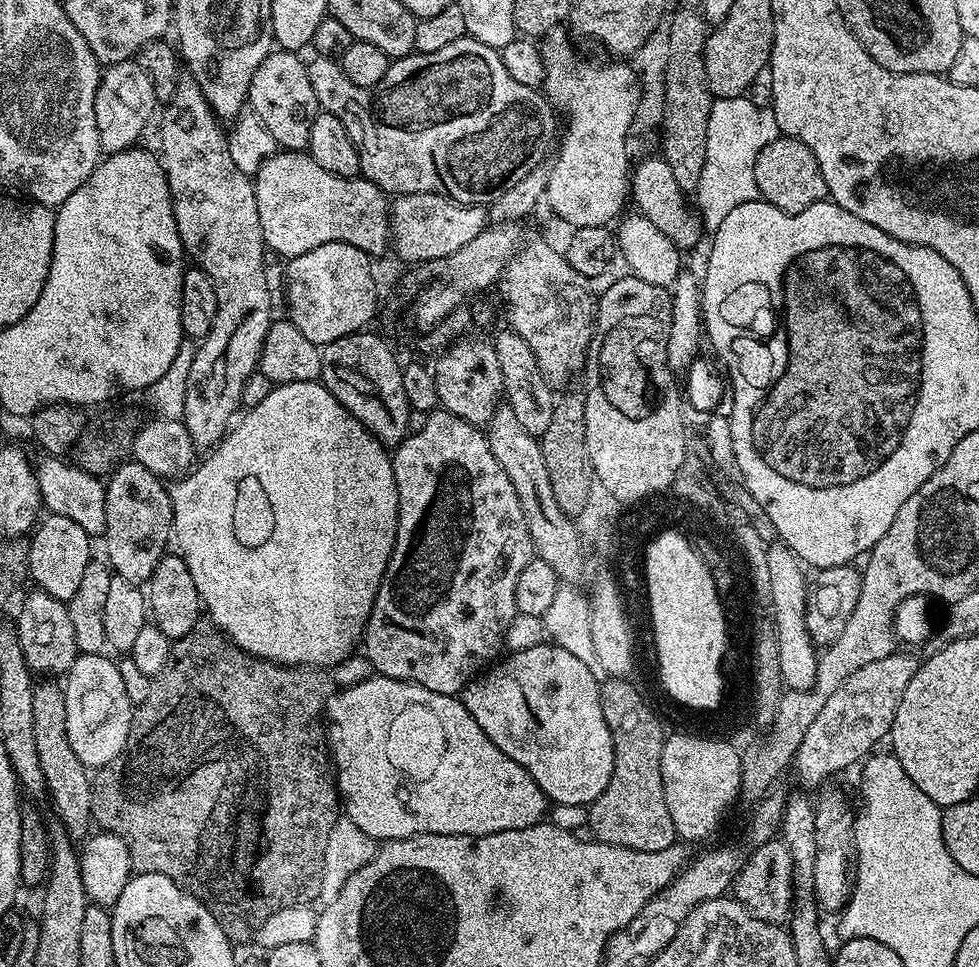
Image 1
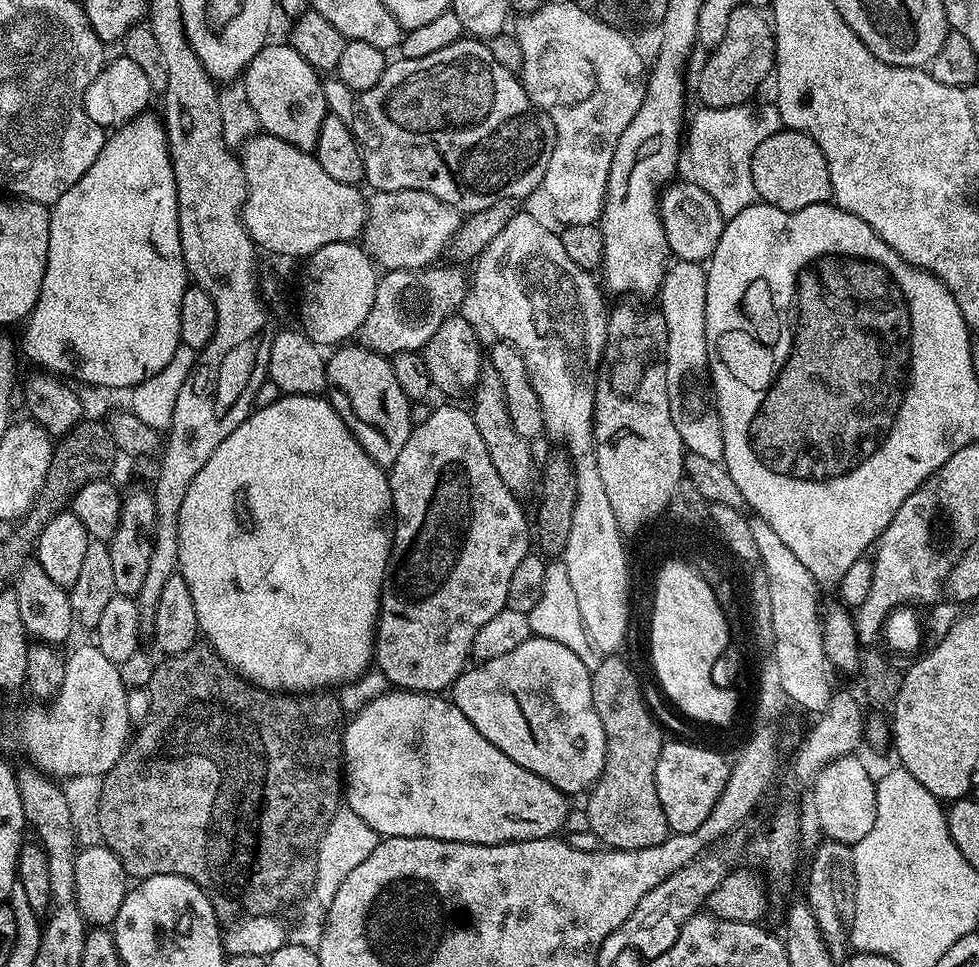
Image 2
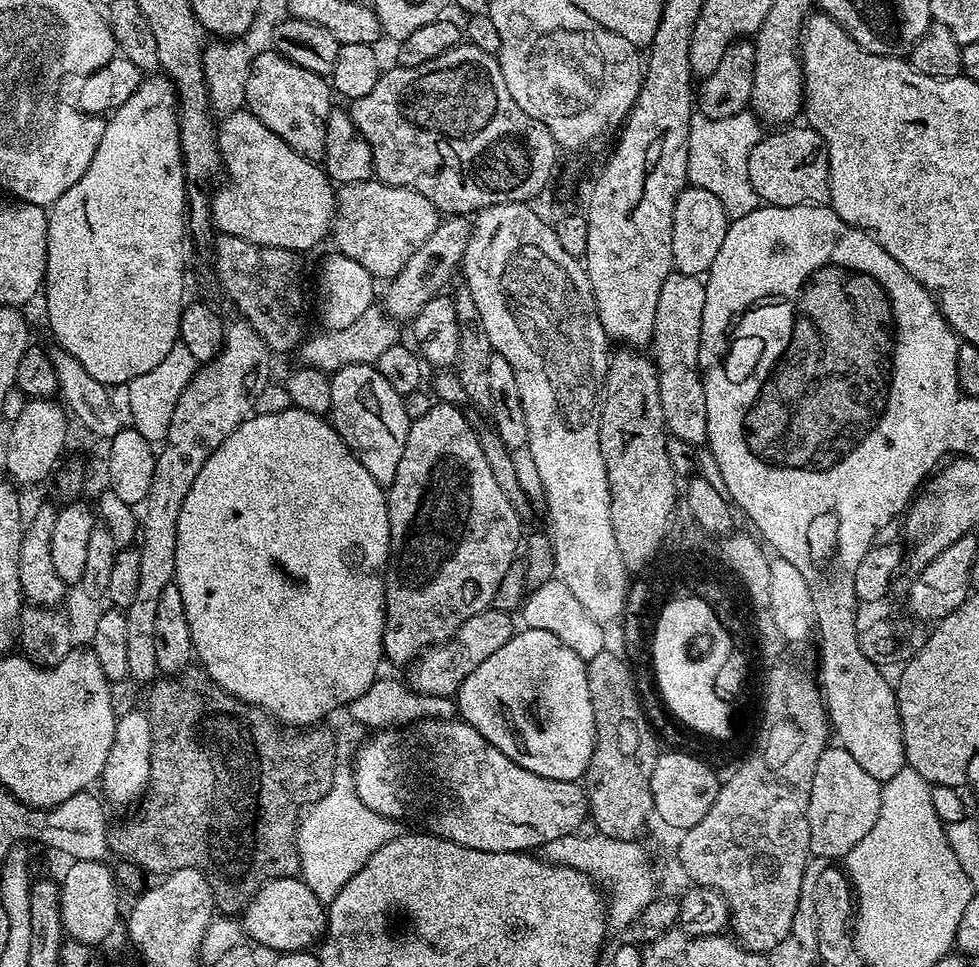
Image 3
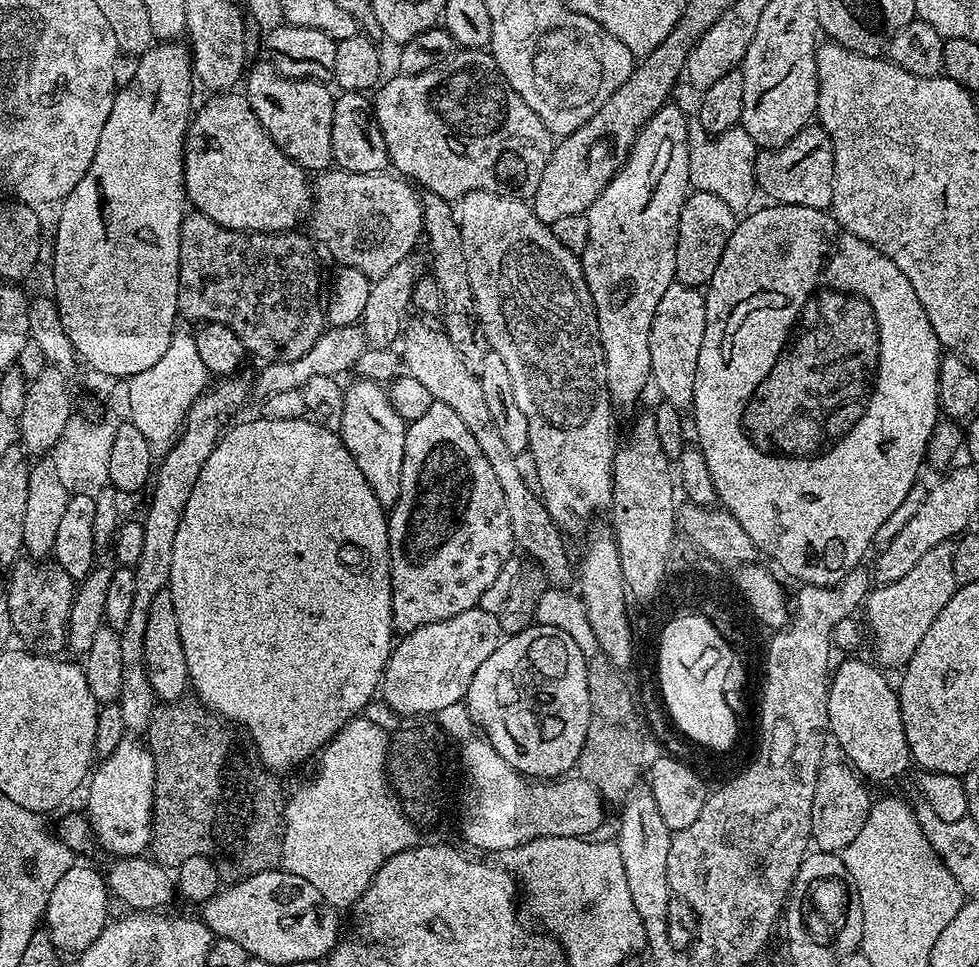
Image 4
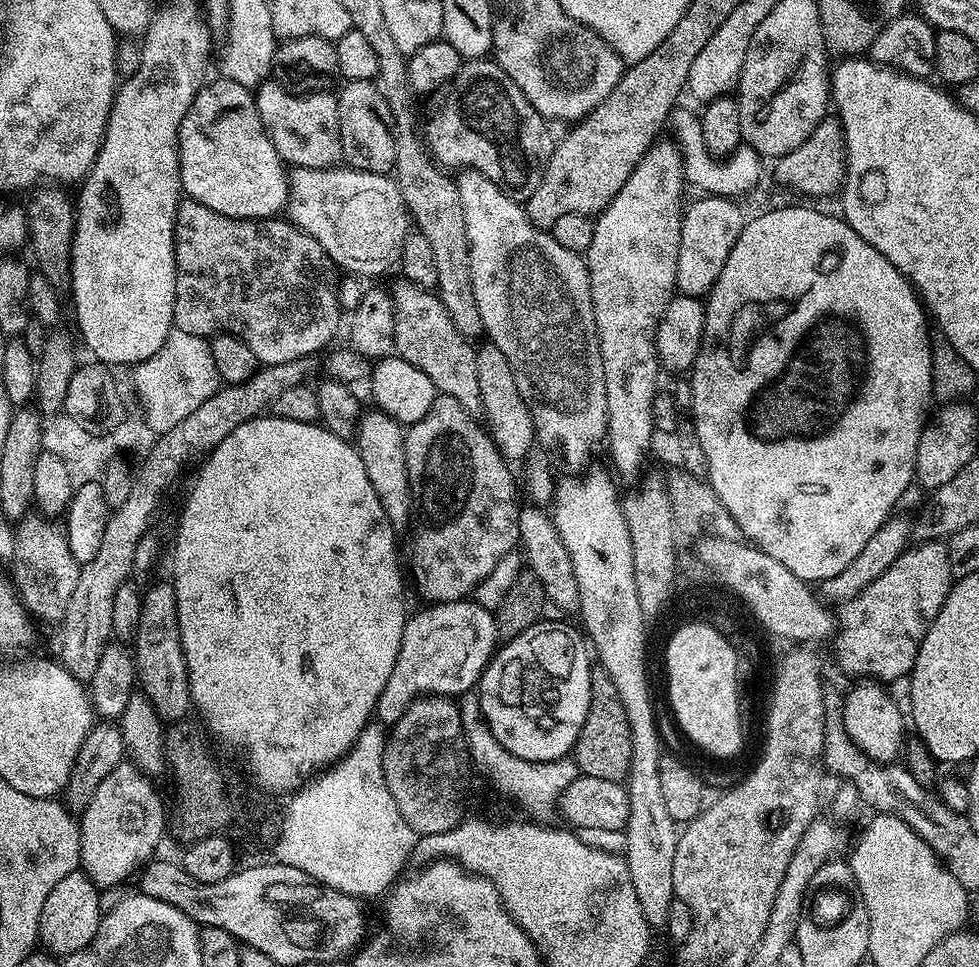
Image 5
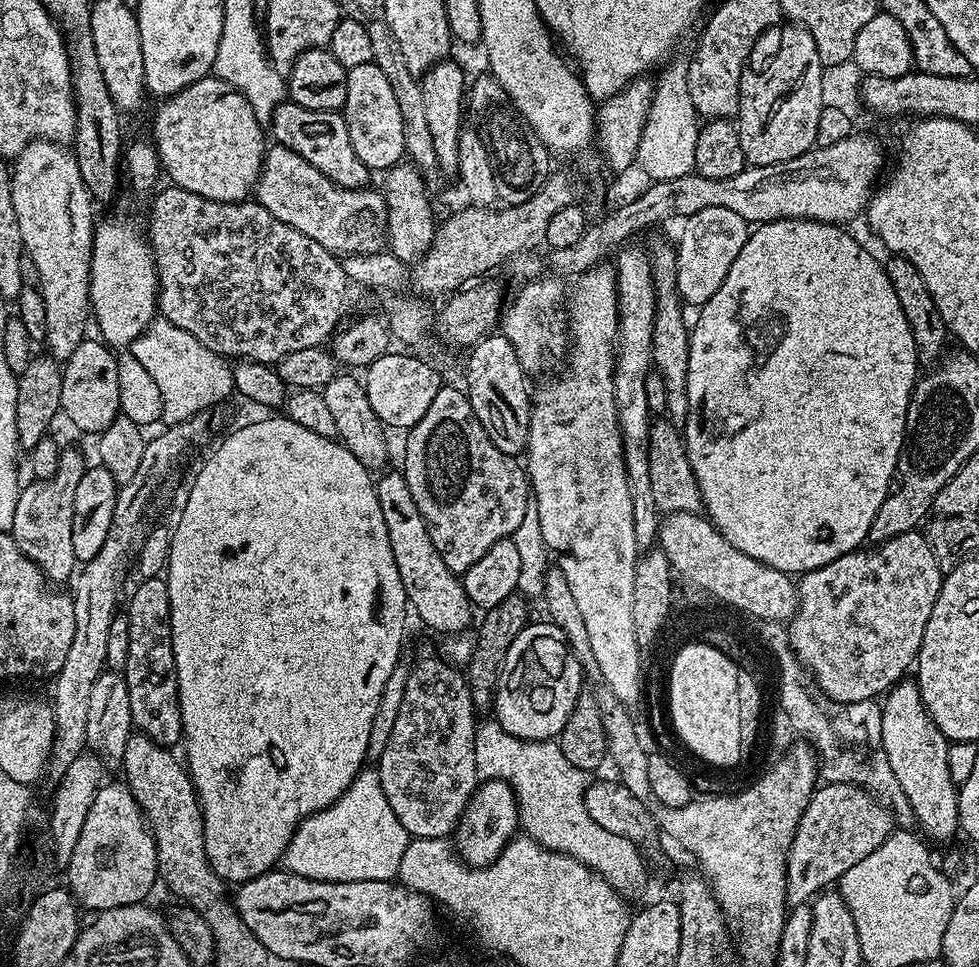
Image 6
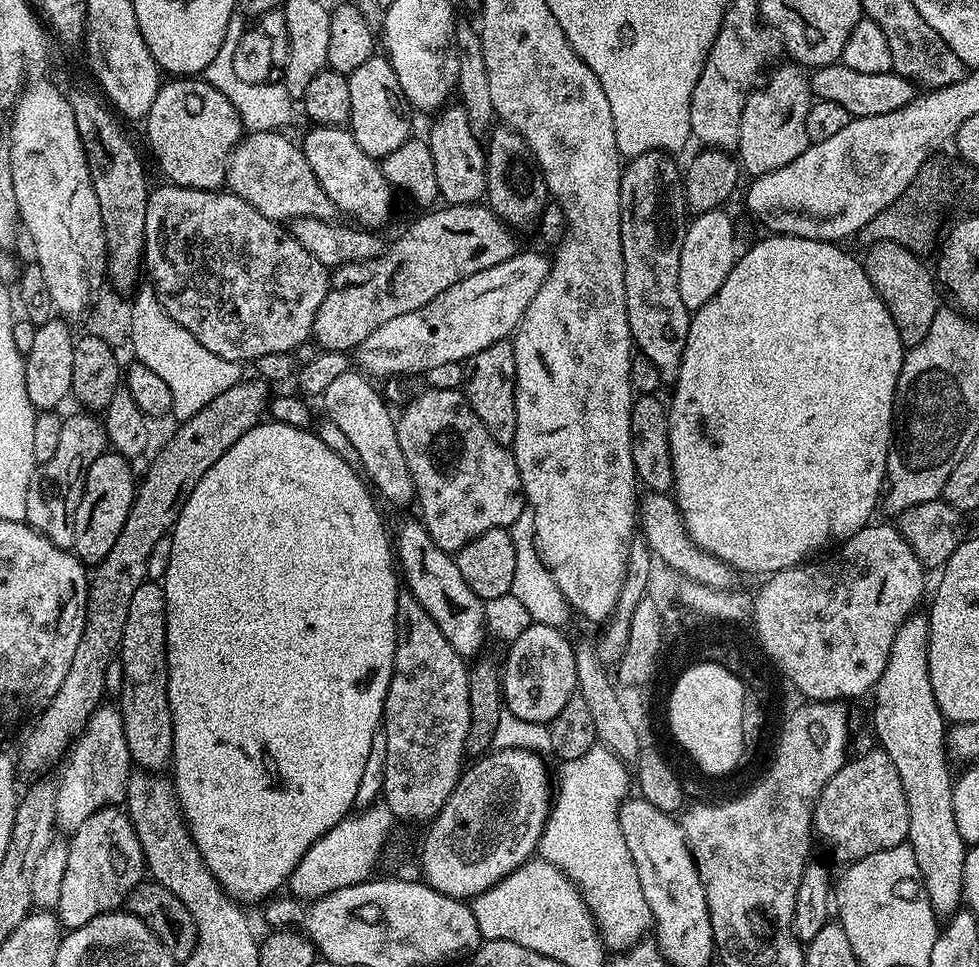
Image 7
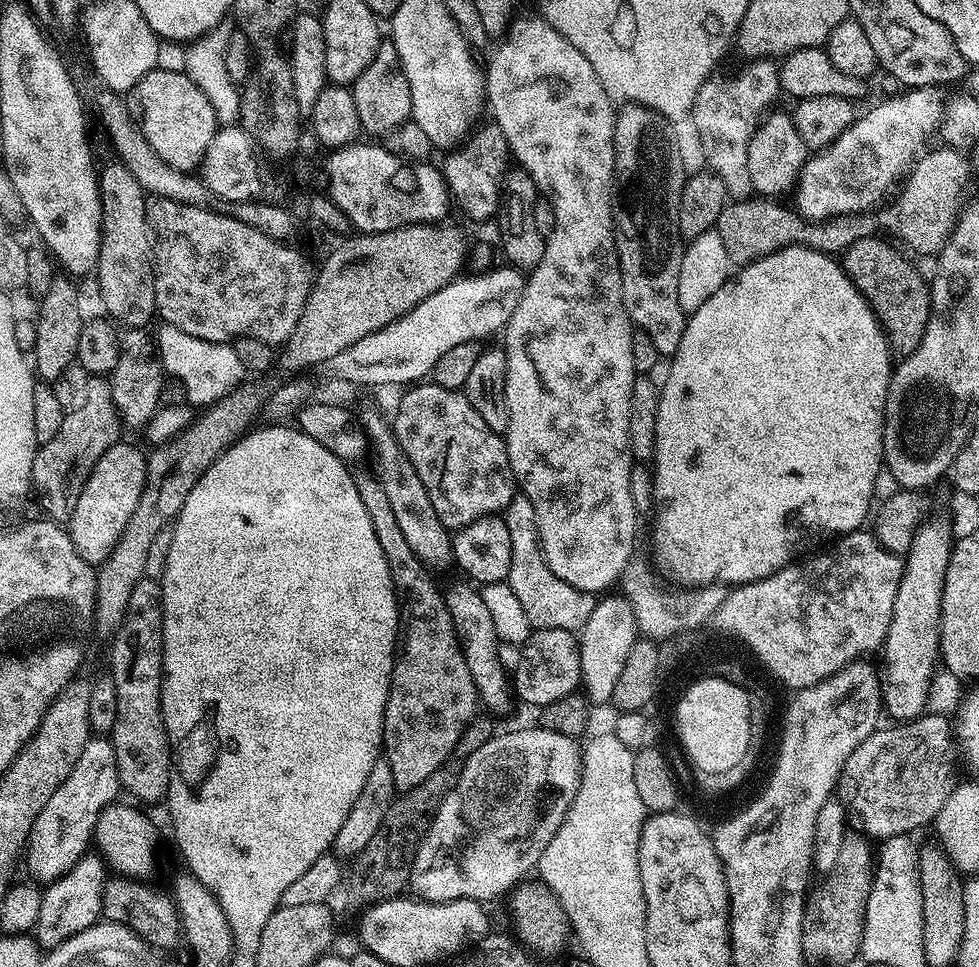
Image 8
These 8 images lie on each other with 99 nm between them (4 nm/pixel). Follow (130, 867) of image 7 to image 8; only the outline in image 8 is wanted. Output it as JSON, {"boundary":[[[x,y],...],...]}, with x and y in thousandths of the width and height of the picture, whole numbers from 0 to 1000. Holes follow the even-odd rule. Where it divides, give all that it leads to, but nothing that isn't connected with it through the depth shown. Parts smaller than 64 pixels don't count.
{"boundary":[[[94,884],[83,885],[81,891],[66,906],[52,911],[44,919],[43,945],[39,945],[39,953],[35,961],[35,970],[42,981],[58,980],[63,974],[76,970],[76,966],[88,962],[103,950],[104,929],[106,917],[112,909],[112,898],[105,884]]]}

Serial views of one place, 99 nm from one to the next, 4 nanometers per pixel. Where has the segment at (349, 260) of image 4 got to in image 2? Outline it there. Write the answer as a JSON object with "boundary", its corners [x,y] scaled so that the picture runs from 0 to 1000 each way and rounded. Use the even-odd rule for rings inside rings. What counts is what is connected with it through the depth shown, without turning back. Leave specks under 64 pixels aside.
{"boundary":[[[407,196],[384,199],[376,207],[376,224],[370,241],[370,255],[392,279],[428,279],[441,275],[466,247],[472,231],[471,220],[438,199]]]}

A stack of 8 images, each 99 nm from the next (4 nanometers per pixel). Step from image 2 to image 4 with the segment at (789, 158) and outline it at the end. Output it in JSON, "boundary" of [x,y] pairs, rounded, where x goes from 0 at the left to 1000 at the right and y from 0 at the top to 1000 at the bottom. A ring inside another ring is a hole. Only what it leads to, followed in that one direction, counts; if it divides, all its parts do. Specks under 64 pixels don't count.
{"boundary":[[[826,130],[797,153],[773,156],[772,189],[775,198],[785,203],[785,208],[849,216],[852,205],[852,151],[848,138],[840,130]]]}

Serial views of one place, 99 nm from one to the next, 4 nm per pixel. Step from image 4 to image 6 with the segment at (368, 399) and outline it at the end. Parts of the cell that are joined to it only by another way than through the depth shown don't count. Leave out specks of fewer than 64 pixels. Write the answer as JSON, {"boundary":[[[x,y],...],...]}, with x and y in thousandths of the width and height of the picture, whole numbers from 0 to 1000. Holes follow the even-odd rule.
{"boundary":[[[412,487],[395,488],[391,489],[393,492],[389,496],[387,493],[383,497],[384,514],[390,527],[390,540],[394,540],[398,569],[402,569],[404,592],[411,594],[411,606],[417,615],[420,632],[424,640],[426,637],[435,648],[445,654],[473,655],[484,636],[474,601],[456,585],[456,581],[451,581],[451,573],[447,573],[443,560],[439,560],[435,540],[423,519],[423,511],[419,511],[419,503],[415,503]]]}

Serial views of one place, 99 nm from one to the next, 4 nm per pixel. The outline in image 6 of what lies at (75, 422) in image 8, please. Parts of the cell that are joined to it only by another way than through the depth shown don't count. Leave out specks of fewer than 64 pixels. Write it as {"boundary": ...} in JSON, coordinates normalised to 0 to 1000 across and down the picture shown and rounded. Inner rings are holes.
{"boundary":[[[78,461],[66,462],[59,474],[59,486],[55,486],[50,496],[34,495],[33,501],[26,499],[20,506],[18,523],[14,523],[14,540],[10,547],[12,555],[27,577],[36,581],[53,602],[73,601],[80,587],[74,556],[76,510],[80,508],[80,498],[84,498],[88,483],[86,472],[80,464]]]}

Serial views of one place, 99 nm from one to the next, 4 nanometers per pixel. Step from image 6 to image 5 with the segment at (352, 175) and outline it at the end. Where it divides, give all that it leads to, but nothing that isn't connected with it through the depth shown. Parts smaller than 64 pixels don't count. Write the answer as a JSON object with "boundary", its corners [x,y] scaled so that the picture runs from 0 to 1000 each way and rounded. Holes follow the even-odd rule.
{"boundary":[[[271,85],[260,92],[264,122],[274,133],[287,166],[294,172],[342,174],[349,165],[346,102],[338,94],[303,97],[293,95],[286,87]]]}

